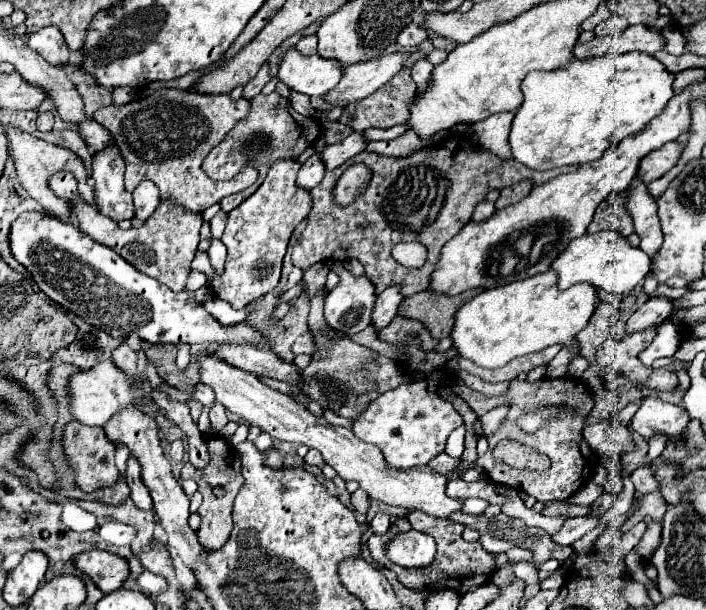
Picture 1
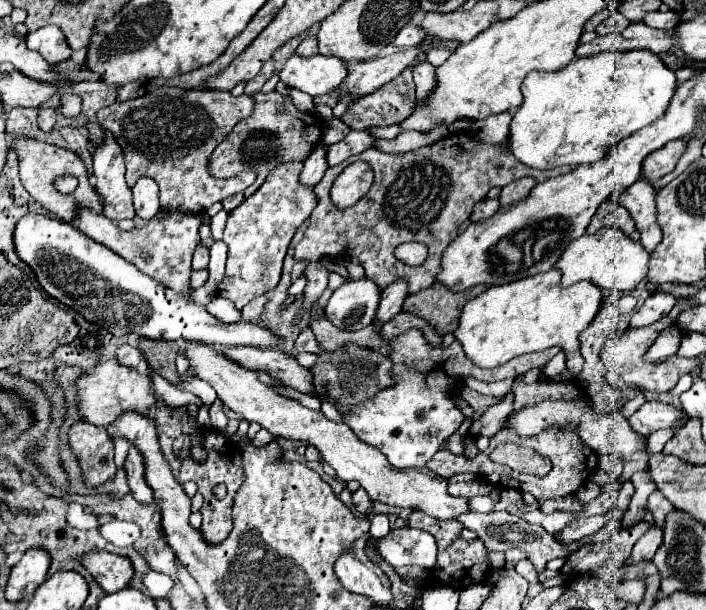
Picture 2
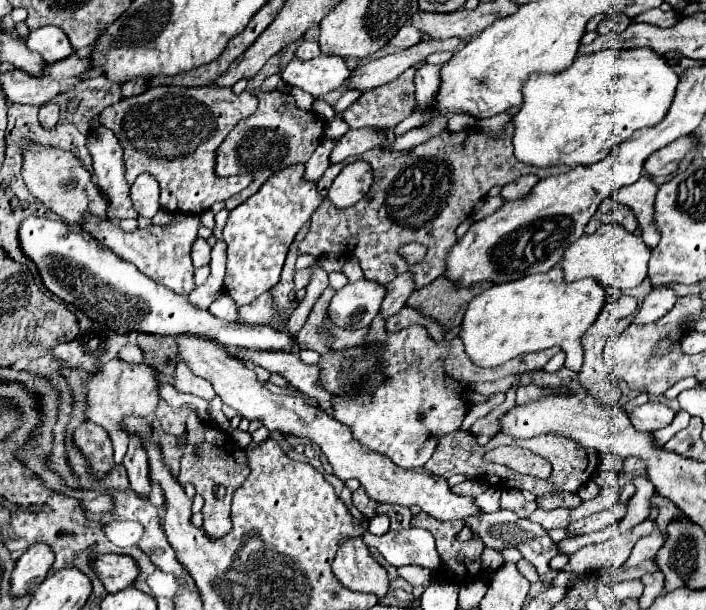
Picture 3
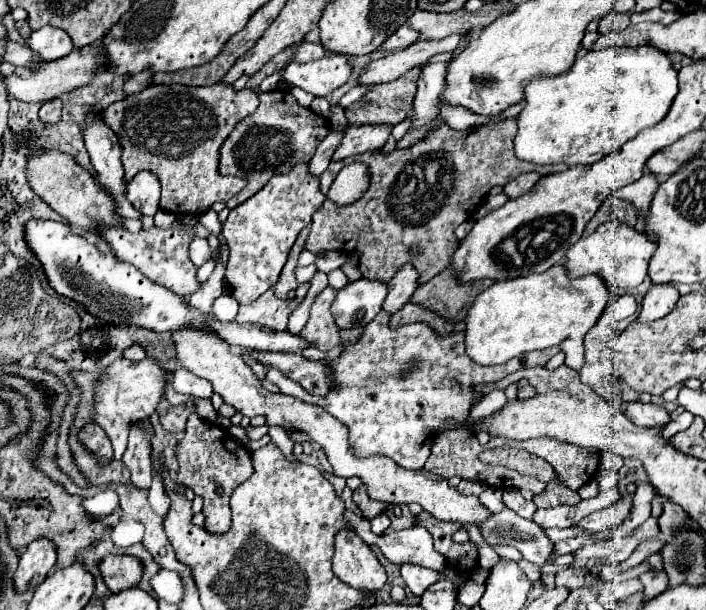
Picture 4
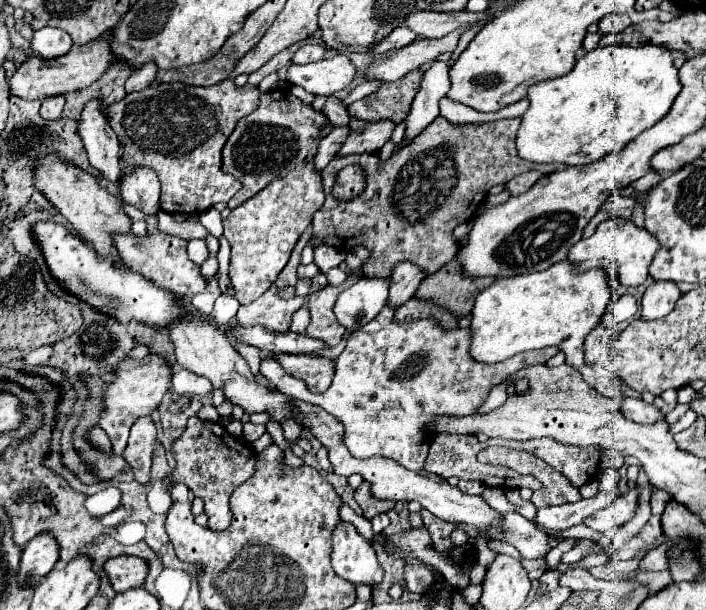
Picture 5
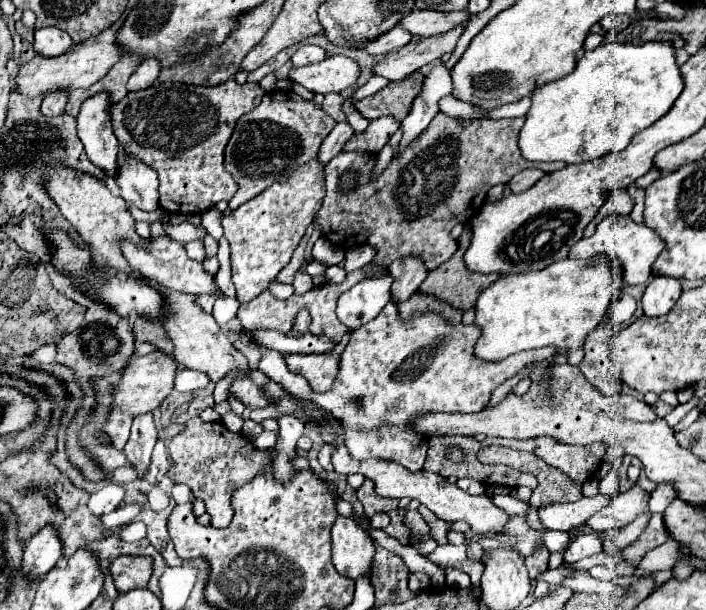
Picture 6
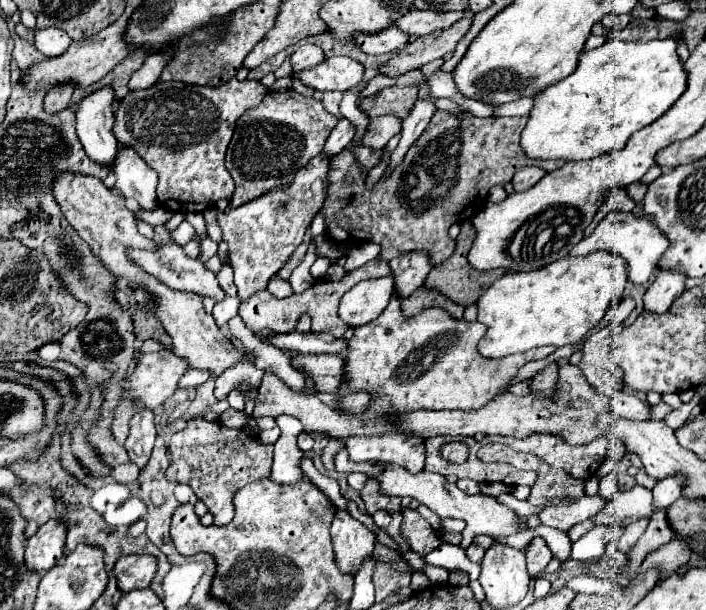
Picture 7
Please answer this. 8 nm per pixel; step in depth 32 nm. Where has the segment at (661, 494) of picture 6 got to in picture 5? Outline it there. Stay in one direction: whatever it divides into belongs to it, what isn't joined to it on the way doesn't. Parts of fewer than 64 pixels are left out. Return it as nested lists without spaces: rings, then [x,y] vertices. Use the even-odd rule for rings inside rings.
[[[654,490],[652,498],[650,498],[651,513],[653,515],[662,514],[666,504],[670,502],[670,498],[672,498],[672,494],[668,494],[666,490]]]

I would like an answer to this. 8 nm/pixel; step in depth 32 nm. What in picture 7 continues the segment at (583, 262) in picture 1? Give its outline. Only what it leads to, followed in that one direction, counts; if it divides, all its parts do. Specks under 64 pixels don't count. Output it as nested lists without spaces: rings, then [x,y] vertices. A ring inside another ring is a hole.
[[[610,212],[608,216],[604,216],[604,220],[596,226],[596,230],[588,238],[580,240],[572,248],[570,256],[586,256],[594,250],[610,250],[616,256],[624,258],[628,262],[628,280],[634,284],[642,284],[642,282],[648,282],[652,272],[658,270],[660,258],[668,250],[668,236],[664,232],[660,232],[658,224],[652,218],[648,218],[646,214],[636,218],[632,212],[628,212],[628,214]]]

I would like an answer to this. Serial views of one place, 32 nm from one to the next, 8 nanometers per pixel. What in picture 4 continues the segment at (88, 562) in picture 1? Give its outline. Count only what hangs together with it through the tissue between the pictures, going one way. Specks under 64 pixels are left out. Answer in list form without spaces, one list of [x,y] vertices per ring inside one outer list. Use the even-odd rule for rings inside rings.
[[[108,556],[100,564],[100,572],[112,592],[122,592],[138,586],[144,574],[144,566],[134,556]]]

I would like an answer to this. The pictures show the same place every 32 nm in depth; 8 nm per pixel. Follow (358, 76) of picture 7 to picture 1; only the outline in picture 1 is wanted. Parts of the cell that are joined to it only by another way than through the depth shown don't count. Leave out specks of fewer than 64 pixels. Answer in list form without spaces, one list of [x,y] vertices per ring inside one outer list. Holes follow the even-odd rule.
[[[290,48],[280,64],[278,78],[296,92],[306,96],[328,94],[344,76],[344,66],[338,60],[322,56],[302,56],[296,48]]]

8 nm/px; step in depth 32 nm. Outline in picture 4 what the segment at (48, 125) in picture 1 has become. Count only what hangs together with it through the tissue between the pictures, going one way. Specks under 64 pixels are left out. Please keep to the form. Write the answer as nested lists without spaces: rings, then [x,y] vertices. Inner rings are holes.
[[[46,100],[40,108],[40,118],[44,122],[58,122],[62,112],[62,100]]]

